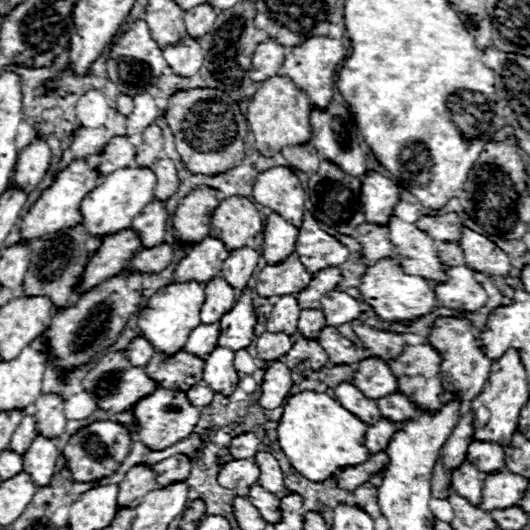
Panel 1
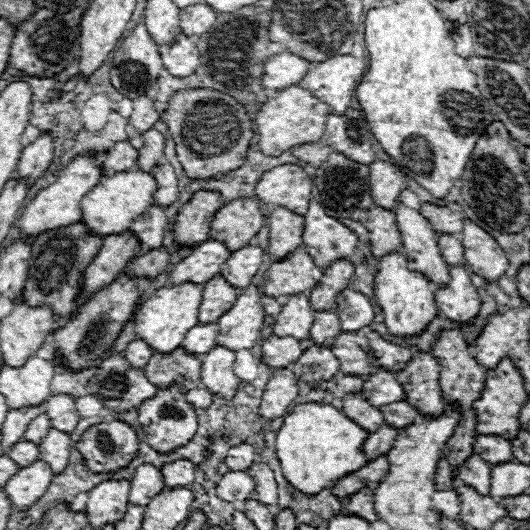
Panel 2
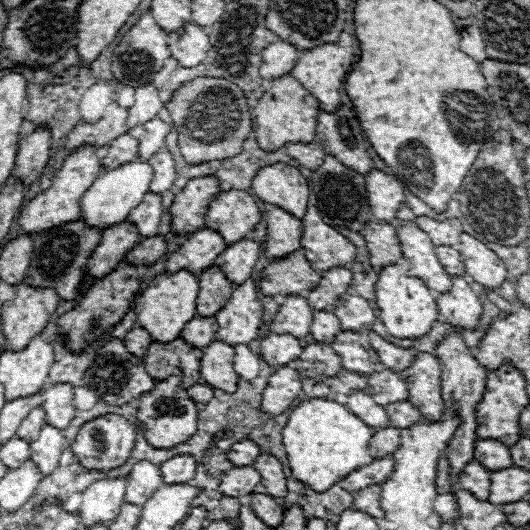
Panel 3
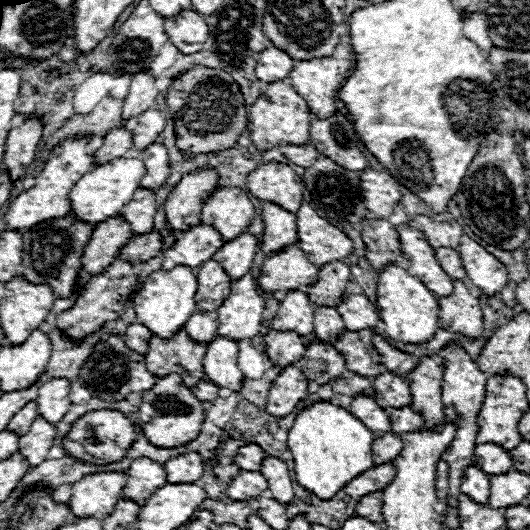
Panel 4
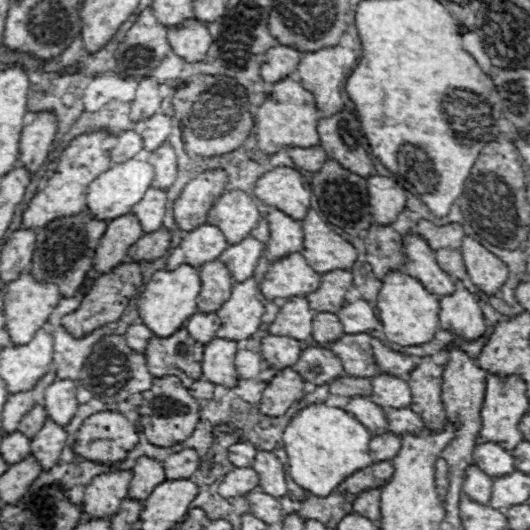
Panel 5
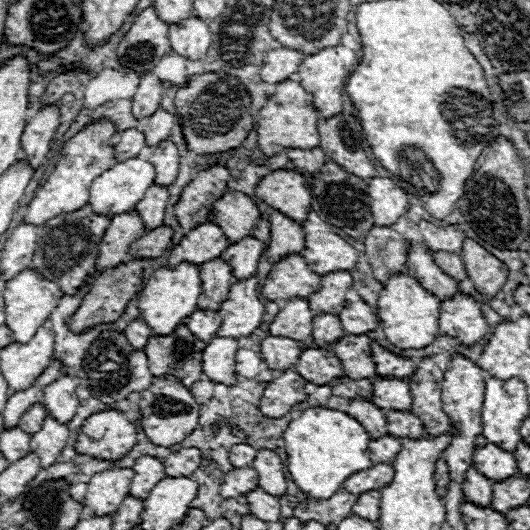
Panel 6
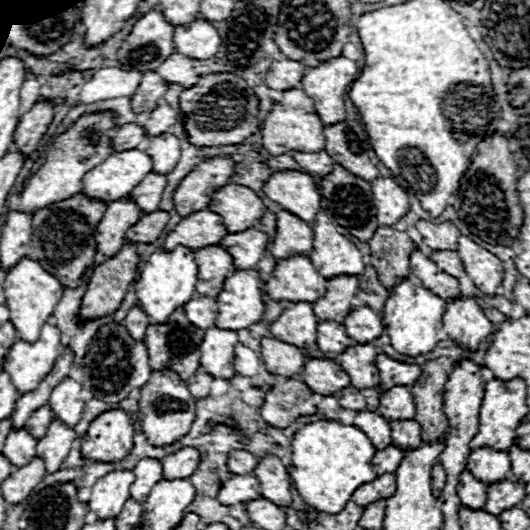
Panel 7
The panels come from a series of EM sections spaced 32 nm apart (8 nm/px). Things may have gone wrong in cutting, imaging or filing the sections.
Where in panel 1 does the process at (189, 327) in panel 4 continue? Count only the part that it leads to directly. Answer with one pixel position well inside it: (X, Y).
(203, 342)

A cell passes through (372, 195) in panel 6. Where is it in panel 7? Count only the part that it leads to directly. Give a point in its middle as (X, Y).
(390, 202)

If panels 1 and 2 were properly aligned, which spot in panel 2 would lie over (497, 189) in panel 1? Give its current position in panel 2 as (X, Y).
(496, 177)

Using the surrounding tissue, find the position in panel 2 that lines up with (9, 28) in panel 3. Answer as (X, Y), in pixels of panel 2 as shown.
(17, 37)

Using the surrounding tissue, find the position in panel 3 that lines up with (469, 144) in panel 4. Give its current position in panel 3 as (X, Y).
(469, 150)

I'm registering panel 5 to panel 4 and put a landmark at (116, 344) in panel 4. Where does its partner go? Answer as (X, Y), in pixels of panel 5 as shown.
(117, 346)

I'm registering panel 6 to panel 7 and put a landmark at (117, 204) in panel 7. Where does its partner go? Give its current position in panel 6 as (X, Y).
(124, 215)

